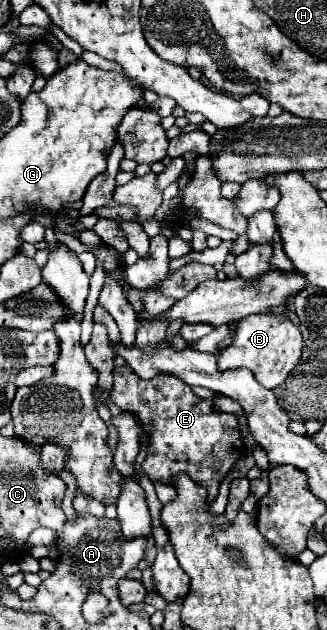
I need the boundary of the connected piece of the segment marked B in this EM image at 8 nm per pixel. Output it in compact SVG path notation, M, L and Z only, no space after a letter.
M259 313L259 315L249 315L247 319L241 319L237 323L235 341L223 353L219 353L217 365L221 371L245 367L245 369L253 371L255 379L263 387L275 389L297 367L297 363L301 359L301 351L303 351L301 331L285 315Z

